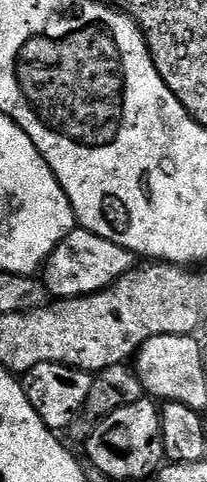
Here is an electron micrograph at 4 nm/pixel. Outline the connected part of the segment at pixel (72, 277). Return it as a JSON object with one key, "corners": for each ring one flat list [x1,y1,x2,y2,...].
{"corners":[[77,227,60,240,48,257,42,270,44,290,52,299,85,297,112,285,137,265,137,254,131,253,126,247,118,247,118,243,102,239,102,235,94,235,88,229]]}

